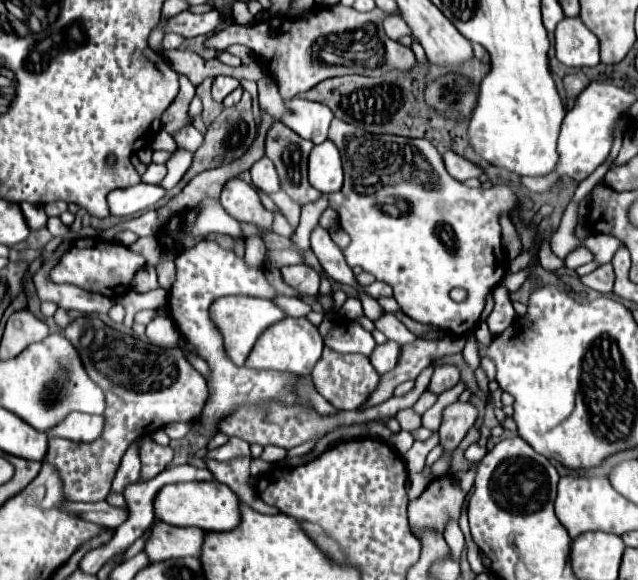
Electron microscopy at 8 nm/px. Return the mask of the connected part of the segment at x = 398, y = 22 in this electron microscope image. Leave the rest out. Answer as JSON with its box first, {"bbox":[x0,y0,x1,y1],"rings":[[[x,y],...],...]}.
{"bbox":[385,18,411,40],"rings":[[[387,18],[387,20],[385,20],[385,34],[387,34],[391,40],[399,40],[401,36],[411,36],[411,30],[409,30],[409,26],[405,24],[403,18]]]}

